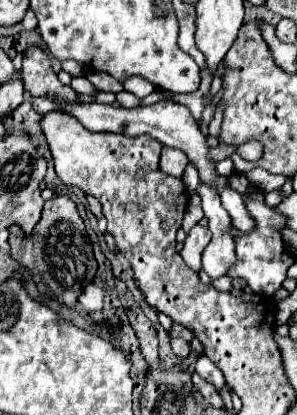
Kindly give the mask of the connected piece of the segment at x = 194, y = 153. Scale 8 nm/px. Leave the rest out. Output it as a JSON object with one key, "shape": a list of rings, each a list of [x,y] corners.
{"shape":[[[52,98],[52,102],[56,106],[62,108],[62,112],[74,116],[76,120],[80,120],[84,126],[88,126],[90,130],[106,130],[106,132],[122,132],[128,136],[140,136],[140,134],[150,134],[154,136],[158,142],[162,142],[164,146],[172,146],[172,148],[180,148],[182,152],[186,152],[188,160],[196,166],[202,184],[214,188],[222,200],[222,206],[226,208],[226,212],[232,218],[232,224],[236,230],[240,232],[252,232],[254,230],[254,218],[250,216],[242,194],[232,190],[228,184],[228,176],[218,174],[216,170],[216,160],[210,158],[210,144],[206,142],[206,136],[200,132],[196,120],[192,118],[190,110],[182,104],[176,102],[168,102],[168,100],[160,100],[152,106],[138,106],[138,108],[122,108],[122,106],[106,106],[106,104],[96,104],[96,102],[68,102],[62,98]]]}

